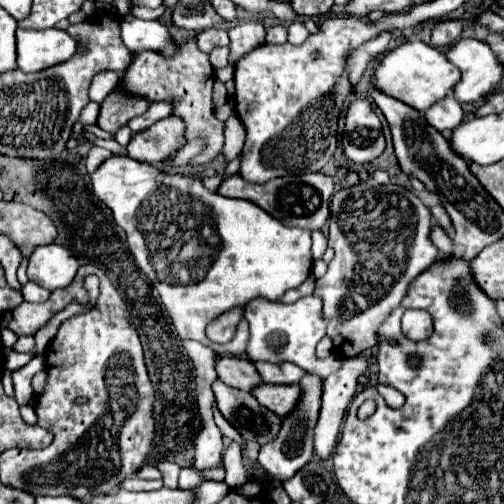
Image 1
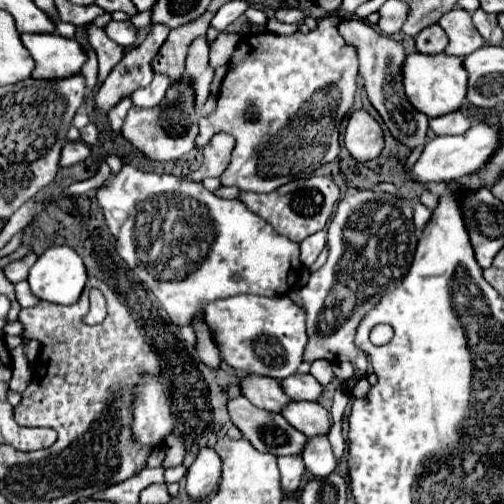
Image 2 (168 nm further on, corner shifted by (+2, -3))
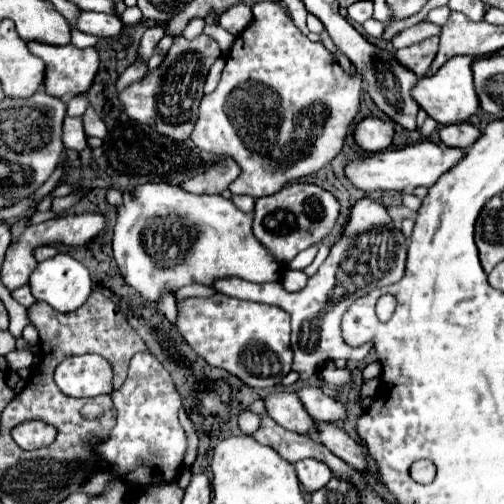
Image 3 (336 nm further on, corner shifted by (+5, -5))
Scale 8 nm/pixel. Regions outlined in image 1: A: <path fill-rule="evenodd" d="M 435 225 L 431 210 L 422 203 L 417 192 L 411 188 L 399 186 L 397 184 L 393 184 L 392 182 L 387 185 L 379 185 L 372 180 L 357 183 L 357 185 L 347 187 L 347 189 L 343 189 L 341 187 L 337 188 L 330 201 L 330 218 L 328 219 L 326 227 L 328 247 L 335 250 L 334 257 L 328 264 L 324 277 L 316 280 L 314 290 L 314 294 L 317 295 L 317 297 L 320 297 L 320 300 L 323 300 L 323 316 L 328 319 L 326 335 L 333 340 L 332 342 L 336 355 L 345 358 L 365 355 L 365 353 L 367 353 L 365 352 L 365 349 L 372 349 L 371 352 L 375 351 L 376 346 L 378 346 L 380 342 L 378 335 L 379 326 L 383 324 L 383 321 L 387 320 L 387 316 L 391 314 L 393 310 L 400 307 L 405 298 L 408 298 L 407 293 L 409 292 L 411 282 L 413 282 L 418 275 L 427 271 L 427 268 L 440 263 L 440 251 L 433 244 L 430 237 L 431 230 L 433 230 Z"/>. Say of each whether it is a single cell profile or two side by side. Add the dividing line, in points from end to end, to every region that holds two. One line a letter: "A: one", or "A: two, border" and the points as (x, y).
A: one

